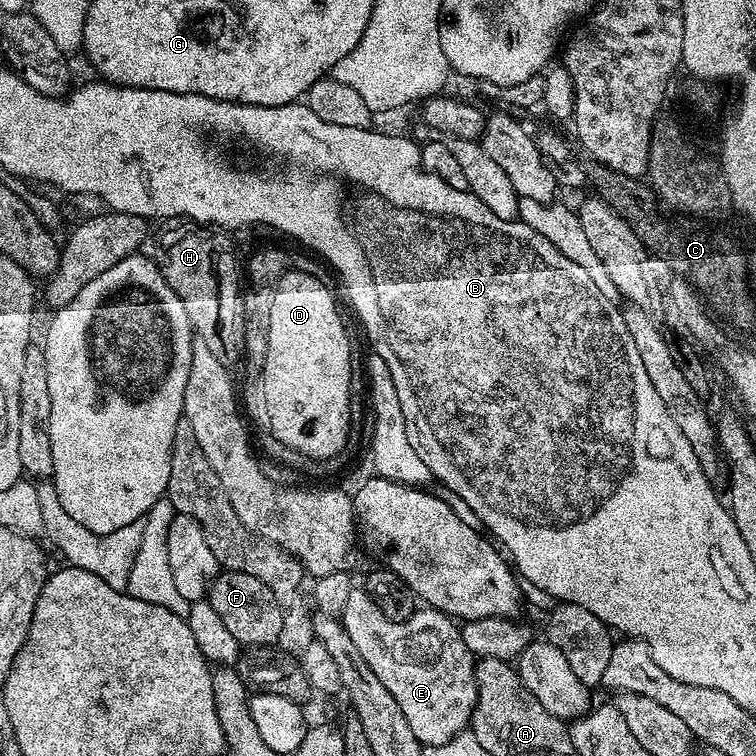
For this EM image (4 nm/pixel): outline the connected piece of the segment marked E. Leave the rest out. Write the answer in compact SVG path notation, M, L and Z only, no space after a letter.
M353 586L350 598L346 601L342 623L354 646L358 646L362 658L366 658L366 666L370 666L374 674L378 674L382 686L390 690L390 695L394 702L398 702L402 714L406 714L406 723L410 730L414 730L414 738L418 738L421 746L450 742L459 732L465 731L471 725L472 711L476 699L480 696L478 660L466 646L453 617L439 612L437 608L424 606L405 621L391 621L382 614L379 606L367 595L363 587Z

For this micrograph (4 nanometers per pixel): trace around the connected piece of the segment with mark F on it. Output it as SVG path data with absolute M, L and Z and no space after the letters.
M221 571L208 585L206 604L212 607L212 612L216 615L215 619L226 626L228 635L233 641L236 639L238 643L248 644L247 646L276 646L281 643L280 635L284 632L285 609L280 607L278 598L270 594L270 586L266 586L266 582L261 582L259 578L241 572Z

